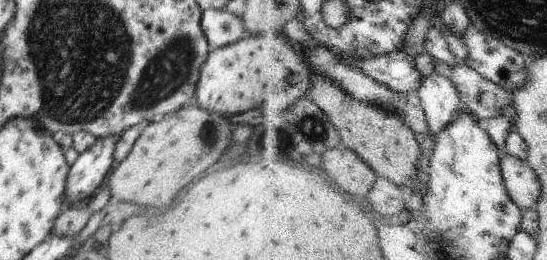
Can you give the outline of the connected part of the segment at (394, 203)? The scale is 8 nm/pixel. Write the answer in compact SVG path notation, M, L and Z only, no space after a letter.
M379 177L375 188L367 196L367 200L374 209L386 219L391 216L400 215L406 209L406 195L400 185L393 183L390 179Z

